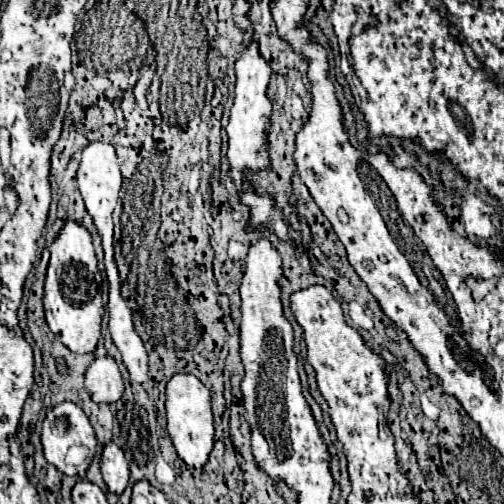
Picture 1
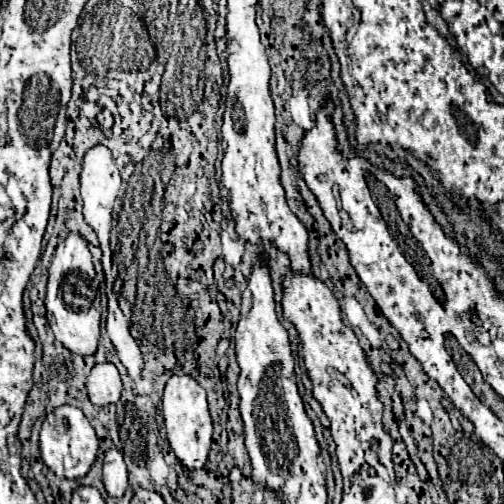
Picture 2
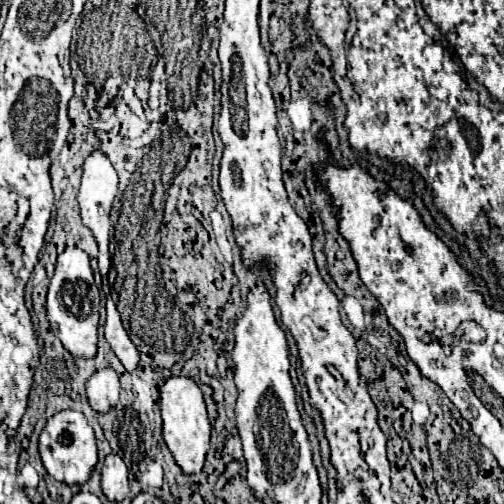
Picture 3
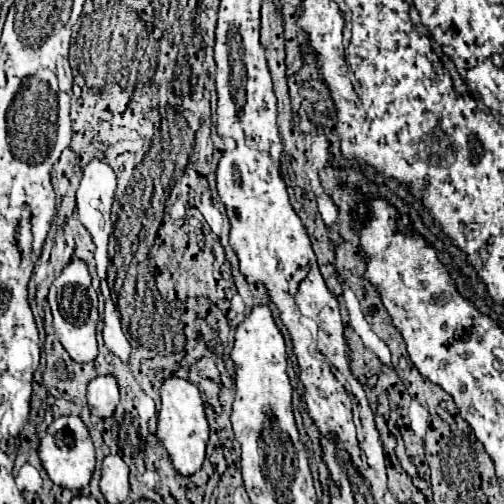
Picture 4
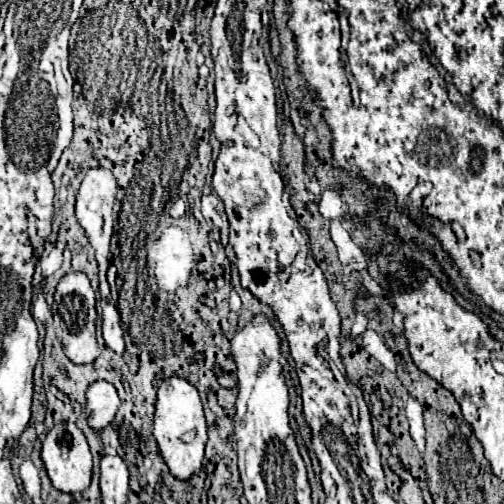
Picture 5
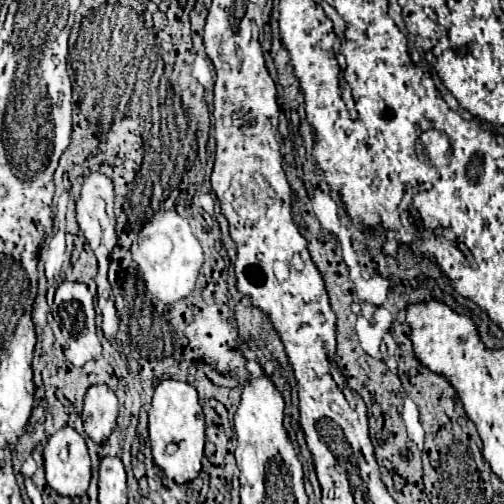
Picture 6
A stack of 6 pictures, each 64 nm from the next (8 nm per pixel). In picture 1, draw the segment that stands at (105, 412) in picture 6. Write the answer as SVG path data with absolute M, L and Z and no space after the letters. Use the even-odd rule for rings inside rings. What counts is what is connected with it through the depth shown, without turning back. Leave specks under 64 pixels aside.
M106 354L96 358L86 370L86 390L94 402L118 402L124 394L124 380L116 360Z

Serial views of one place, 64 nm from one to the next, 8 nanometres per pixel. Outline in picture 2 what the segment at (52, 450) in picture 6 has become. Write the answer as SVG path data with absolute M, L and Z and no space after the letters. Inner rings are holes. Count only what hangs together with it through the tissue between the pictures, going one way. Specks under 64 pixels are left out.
M60 406L54 408L46 420L42 422L42 430L40 430L40 452L42 452L42 460L44 464L56 474L56 476L64 476L64 478L82 478L88 474L92 462L96 460L96 452L98 452L98 438L94 434L92 424L88 422L88 418L84 416L84 412L76 406ZM68 458L76 460L76 466L66 466L64 462Z

